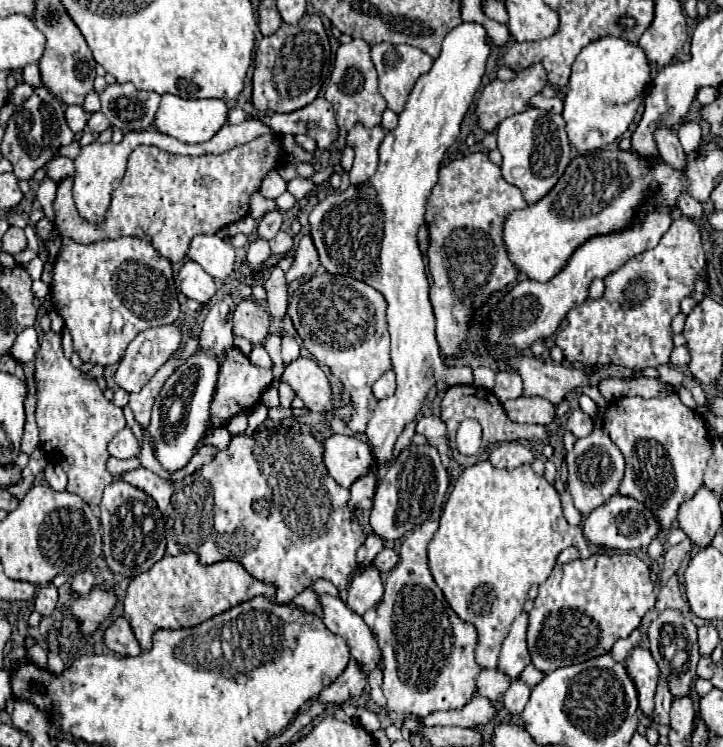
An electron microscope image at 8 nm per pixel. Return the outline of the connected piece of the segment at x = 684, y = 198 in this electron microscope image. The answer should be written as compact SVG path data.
M682 193L680 197L678 197L678 209L680 209L680 213L684 215L684 217L690 217L690 219L696 219L696 221L700 221L702 217L704 217L704 207L702 207L702 203L700 201L694 201L690 195L686 195L686 193Z

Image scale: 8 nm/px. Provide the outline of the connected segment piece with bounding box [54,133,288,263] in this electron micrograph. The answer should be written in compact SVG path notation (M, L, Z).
M264 133L250 143L244 143L240 147L234 147L222 155L200 155L200 157L184 157L184 155L172 155L168 151L162 151L154 145L140 145L136 147L128 157L128 169L118 185L118 189L112 193L112 205L106 213L106 219L100 227L90 225L84 221L74 205L72 199L72 179L64 179L58 183L56 199L54 199L54 211L56 211L56 229L62 237L72 237L78 243L92 243L100 239L116 239L124 235L148 239L160 255L164 255L170 263L178 263L186 257L188 243L200 235L200 233L216 233L218 229L236 223L248 215L250 209L250 195L256 193L264 181L264 177L282 167L288 161L286 151L282 149L282 141L274 133Z

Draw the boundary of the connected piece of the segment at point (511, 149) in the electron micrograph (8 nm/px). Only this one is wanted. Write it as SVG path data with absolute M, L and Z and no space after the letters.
M530 107L524 113L504 119L496 129L496 137L498 137L498 151L504 157L502 175L508 183L516 185L522 191L528 205L540 201L558 183L558 179L562 177L562 173L570 163L572 147L568 143L564 119L560 113Z

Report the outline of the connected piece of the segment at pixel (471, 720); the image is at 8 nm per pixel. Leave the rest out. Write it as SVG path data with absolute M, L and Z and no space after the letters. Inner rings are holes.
M474 695L474 699L456 711L446 713L432 713L422 723L426 727L484 727L498 715L494 703L482 695Z

